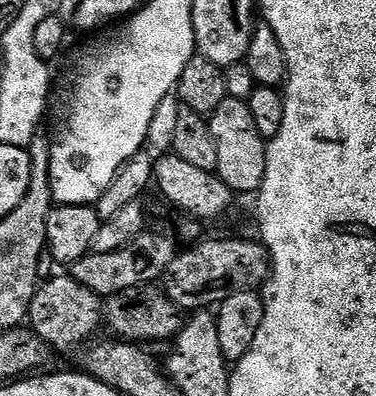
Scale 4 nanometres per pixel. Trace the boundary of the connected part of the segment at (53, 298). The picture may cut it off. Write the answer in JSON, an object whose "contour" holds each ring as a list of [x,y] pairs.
{"contour":[[[73,276],[66,278],[50,278],[35,289],[30,301],[28,315],[29,329],[39,338],[44,339],[55,351],[70,350],[74,342],[82,342],[86,334],[94,334],[100,330],[104,318],[104,310],[98,295],[91,292],[84,284],[80,284]]]}

